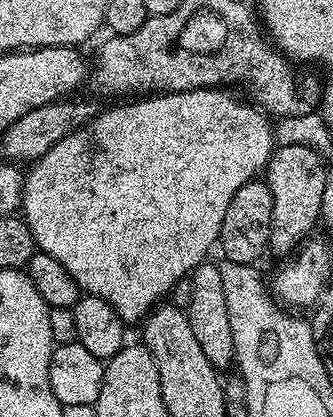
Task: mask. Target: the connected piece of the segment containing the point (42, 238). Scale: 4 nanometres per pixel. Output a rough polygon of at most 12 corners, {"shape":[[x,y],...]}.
{"shape":[[230,91],[104,107],[23,178],[40,252],[128,326],[266,169]]}

